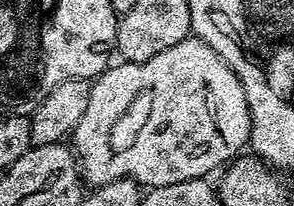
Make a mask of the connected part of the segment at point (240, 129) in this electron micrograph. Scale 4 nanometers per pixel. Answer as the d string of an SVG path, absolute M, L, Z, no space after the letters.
M187 37L178 44L172 45L171 48L164 49L162 53L156 53L154 57L149 57L143 63L122 61L119 64L119 67L107 66L106 70L89 84L90 96L88 97L87 109L85 109L84 115L80 117L72 136L72 150L78 160L78 170L81 171L83 180L91 188L108 185L108 181L116 181L117 179L135 179L138 184L146 189L176 185L176 181L201 179L209 176L211 174L209 171L216 170L215 172L217 172L223 165L229 164L249 144L250 110L242 83L236 72L203 39Z

